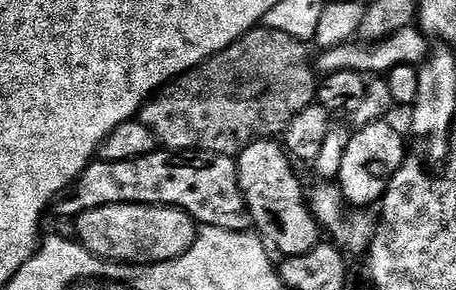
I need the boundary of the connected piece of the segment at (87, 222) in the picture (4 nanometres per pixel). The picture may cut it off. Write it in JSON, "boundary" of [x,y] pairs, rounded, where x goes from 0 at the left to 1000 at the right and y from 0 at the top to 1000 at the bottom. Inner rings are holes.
{"boundary":[[[303,700],[235,707],[226,721],[200,721],[169,745],[167,834],[175,838],[219,893],[241,893],[248,907],[364,907],[388,893],[425,828],[432,824],[434,772],[408,728],[388,714],[333,714]]]}

